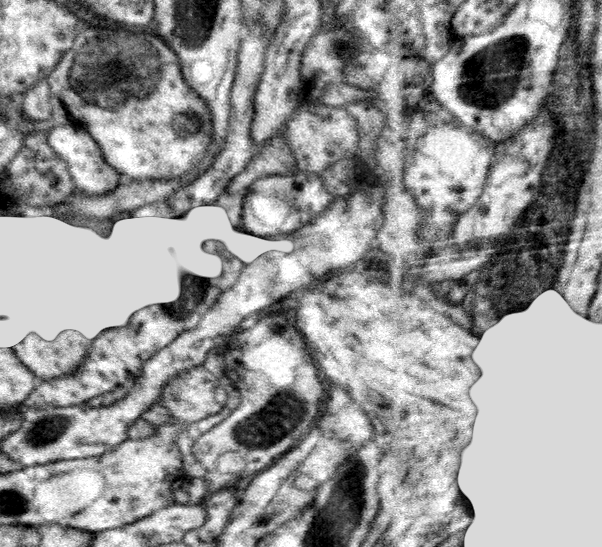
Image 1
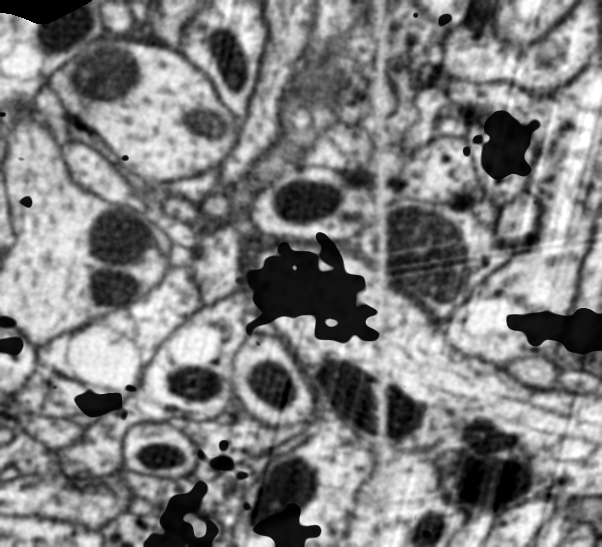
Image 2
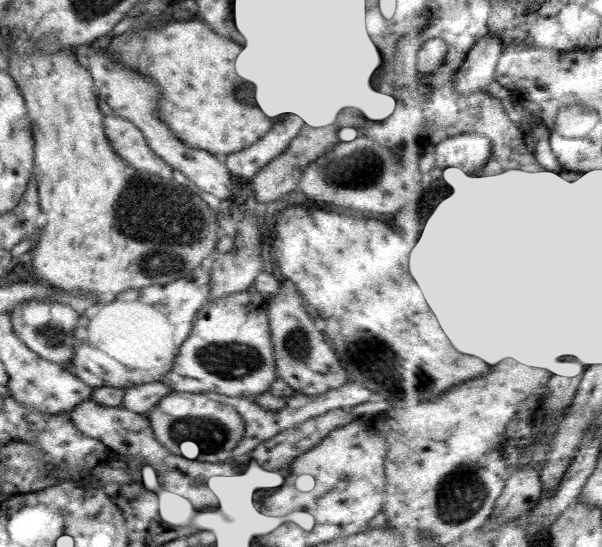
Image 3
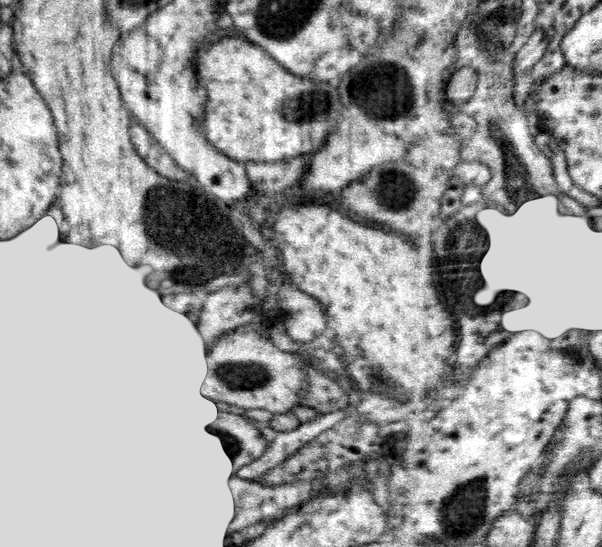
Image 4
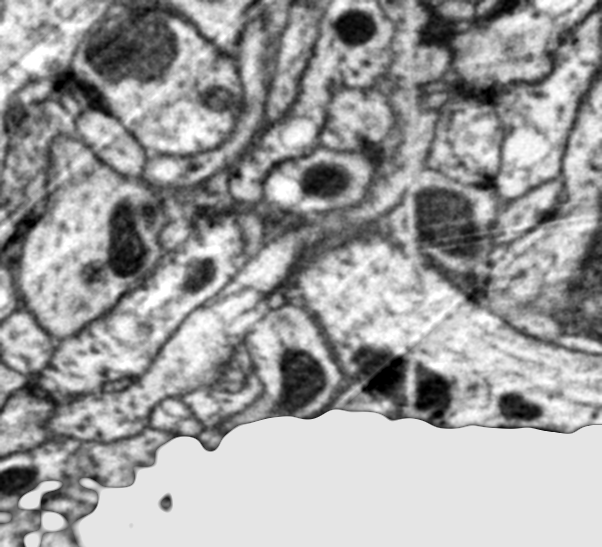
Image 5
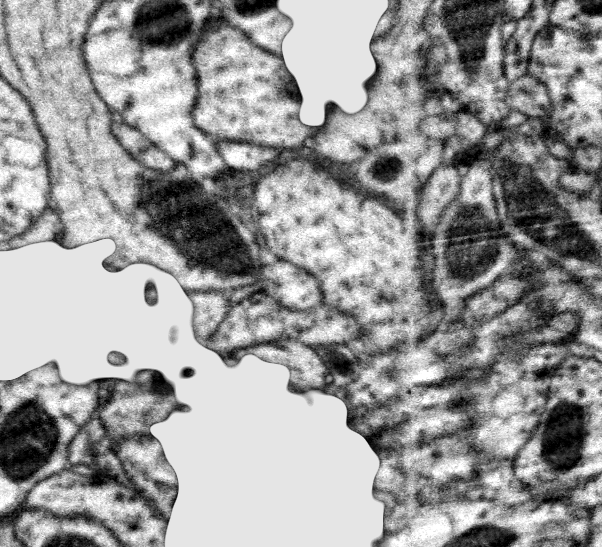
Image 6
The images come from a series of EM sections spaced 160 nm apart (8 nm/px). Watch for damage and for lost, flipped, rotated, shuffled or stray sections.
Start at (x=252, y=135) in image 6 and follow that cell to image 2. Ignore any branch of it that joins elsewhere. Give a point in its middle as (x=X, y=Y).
(x=162, y=117)

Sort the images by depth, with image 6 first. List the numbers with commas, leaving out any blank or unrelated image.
6, 4, 3, 2, 5, 1

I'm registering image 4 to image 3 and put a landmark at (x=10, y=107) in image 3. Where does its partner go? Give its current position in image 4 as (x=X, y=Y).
(x=32, y=108)

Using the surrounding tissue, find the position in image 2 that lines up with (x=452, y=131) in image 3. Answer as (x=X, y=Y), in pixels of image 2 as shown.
(x=423, y=156)

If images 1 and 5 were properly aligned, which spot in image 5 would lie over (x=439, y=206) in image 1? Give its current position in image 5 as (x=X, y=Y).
(x=453, y=185)

